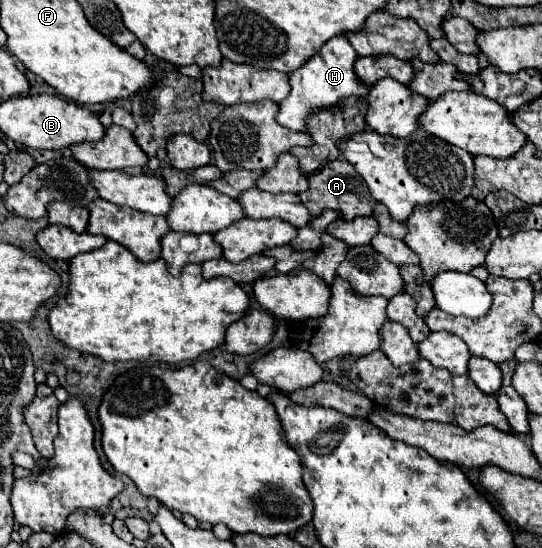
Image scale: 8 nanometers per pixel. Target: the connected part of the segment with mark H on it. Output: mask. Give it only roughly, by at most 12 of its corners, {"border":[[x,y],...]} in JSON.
{"border":[[343,35],[289,75],[277,123],[305,131],[309,113],[365,99],[357,51]]}

